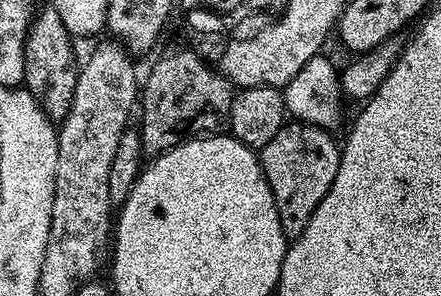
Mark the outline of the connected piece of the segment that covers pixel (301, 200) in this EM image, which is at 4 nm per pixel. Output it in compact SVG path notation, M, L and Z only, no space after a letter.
M287 122L258 153L263 163L263 173L269 182L269 190L273 190L273 202L277 202L281 230L288 241L296 240L305 226L309 226L313 210L317 210L321 198L329 194L333 178L337 178L341 148L331 136L334 135L325 128L302 122Z

